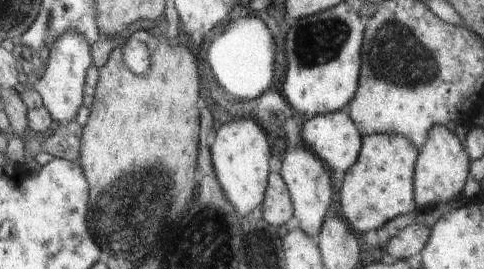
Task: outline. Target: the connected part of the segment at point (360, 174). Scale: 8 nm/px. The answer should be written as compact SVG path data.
M370 134L362 137L357 162L345 173L341 187L341 209L353 232L365 234L396 216L417 211L412 180L418 153L402 136Z

